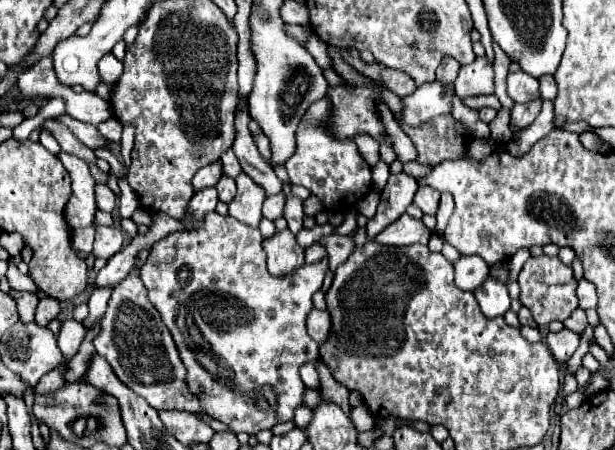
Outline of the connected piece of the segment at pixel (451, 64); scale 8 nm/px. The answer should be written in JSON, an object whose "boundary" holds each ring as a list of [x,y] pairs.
{"boundary":[[[447,58],[439,68],[437,68],[437,82],[441,82],[441,84],[445,84],[445,86],[449,86],[449,84],[453,84],[455,82],[455,78],[457,78],[457,74],[459,74],[459,62],[455,62],[455,60],[451,60],[451,58]]]}

